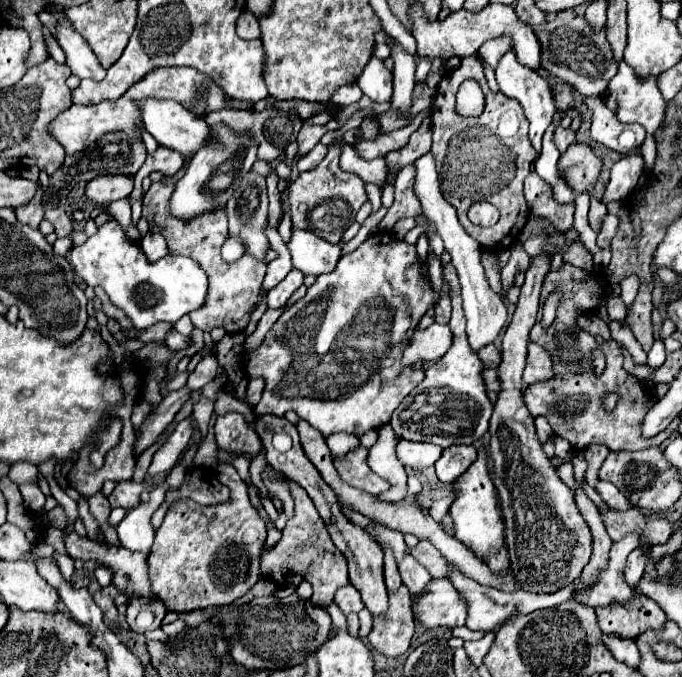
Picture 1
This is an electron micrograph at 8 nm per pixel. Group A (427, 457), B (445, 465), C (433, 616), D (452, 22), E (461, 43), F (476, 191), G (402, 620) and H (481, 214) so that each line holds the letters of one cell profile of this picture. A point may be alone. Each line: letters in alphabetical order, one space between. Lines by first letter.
A
B
C
D E
F
G
H

